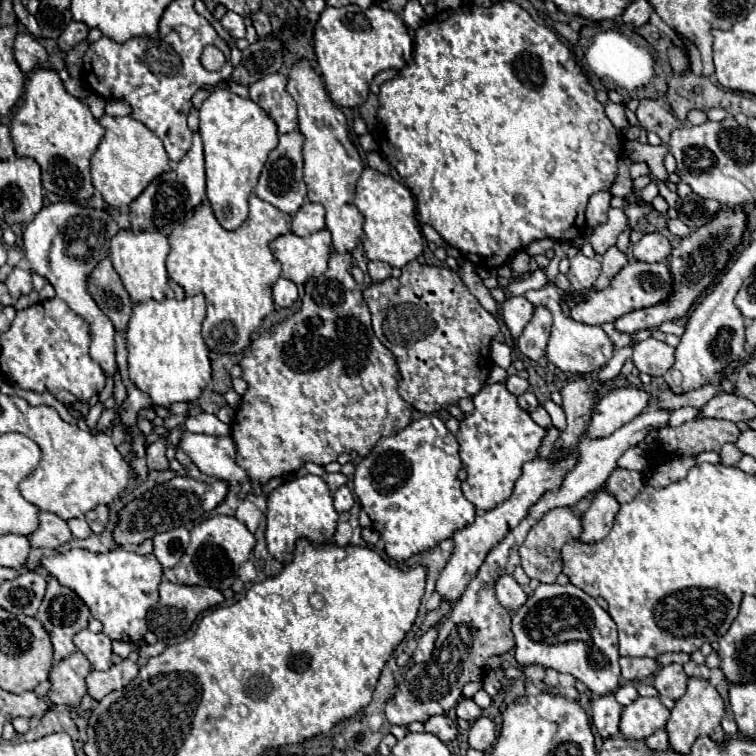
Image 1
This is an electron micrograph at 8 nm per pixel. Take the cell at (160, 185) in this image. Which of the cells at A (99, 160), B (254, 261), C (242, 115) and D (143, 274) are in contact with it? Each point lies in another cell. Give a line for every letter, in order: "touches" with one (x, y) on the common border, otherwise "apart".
A: touches (148, 184)
B: touches (187, 215)
C: touches (203, 145)
D: touches (146, 230)

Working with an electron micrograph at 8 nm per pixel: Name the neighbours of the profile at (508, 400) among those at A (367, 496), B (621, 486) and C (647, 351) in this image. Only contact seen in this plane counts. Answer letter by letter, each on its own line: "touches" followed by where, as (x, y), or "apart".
A: touches (467, 498)
B: apart
C: apart

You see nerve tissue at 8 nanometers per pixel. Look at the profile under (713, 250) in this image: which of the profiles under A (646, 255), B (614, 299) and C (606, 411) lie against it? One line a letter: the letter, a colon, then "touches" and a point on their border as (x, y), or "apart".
A: touches (670, 254)
B: touches (657, 303)
C: apart

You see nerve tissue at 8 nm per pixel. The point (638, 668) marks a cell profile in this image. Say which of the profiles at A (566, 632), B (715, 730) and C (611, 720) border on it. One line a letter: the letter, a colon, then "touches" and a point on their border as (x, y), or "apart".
A: touches (620, 668)
B: apart
C: apart

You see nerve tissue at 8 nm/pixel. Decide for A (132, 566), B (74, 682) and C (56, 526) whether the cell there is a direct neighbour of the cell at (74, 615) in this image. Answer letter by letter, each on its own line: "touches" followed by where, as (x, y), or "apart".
A: touches (75, 594)
B: touches (65, 657)
C: apart

